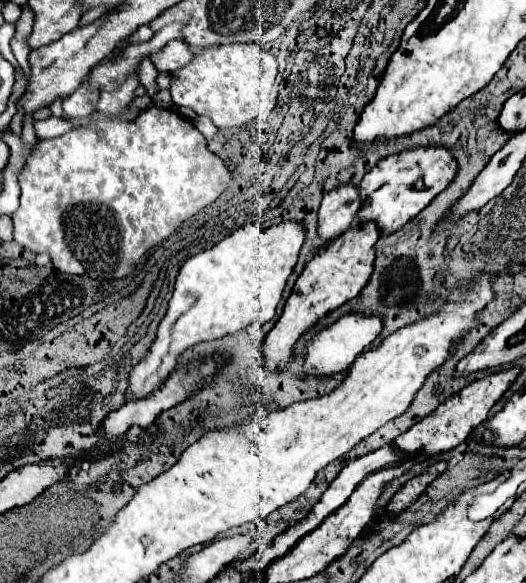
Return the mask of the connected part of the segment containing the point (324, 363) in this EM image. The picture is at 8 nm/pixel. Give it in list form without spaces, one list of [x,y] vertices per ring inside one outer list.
[[[350,312],[340,316],[330,326],[322,328],[314,334],[314,338],[304,348],[304,368],[302,376],[334,376],[346,372],[352,362],[368,348],[382,332],[384,318],[380,314],[364,314],[364,312]]]

